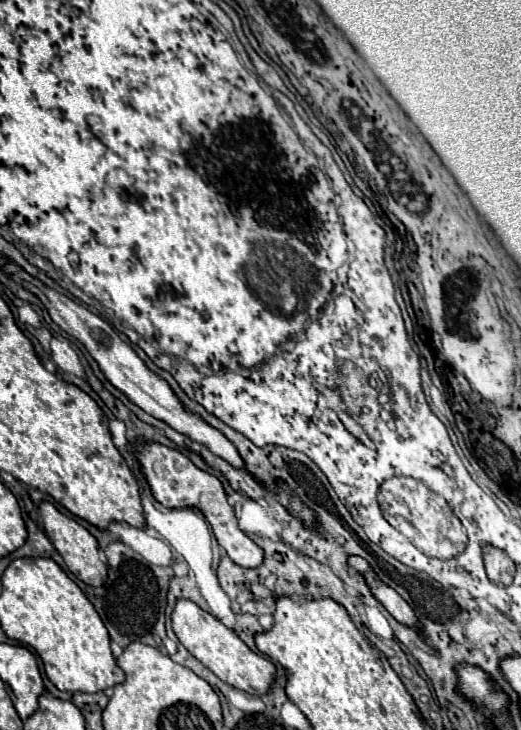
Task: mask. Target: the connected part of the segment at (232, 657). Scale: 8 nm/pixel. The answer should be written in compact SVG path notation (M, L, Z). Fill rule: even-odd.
M177 600L175 610L171 614L173 632L179 638L179 642L203 664L207 666L217 678L227 682L229 686L249 692L253 696L265 694L269 690L269 682L273 682L275 666L271 660L263 658L261 654L255 654L233 630L229 630L225 624L221 624L217 618L213 618L209 612L201 610L191 600Z

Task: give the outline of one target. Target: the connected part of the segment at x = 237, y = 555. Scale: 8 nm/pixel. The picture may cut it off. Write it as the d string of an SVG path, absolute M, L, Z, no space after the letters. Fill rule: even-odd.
M135 440L133 446L135 446L135 458L141 466L141 472L151 488L151 494L159 504L163 504L165 508L197 508L211 524L219 546L225 548L227 556L235 564L243 568L257 568L263 562L263 550L237 526L235 512L229 506L227 492L217 476L197 468L189 460L189 456L181 450L167 448L157 442L143 442L143 440Z

